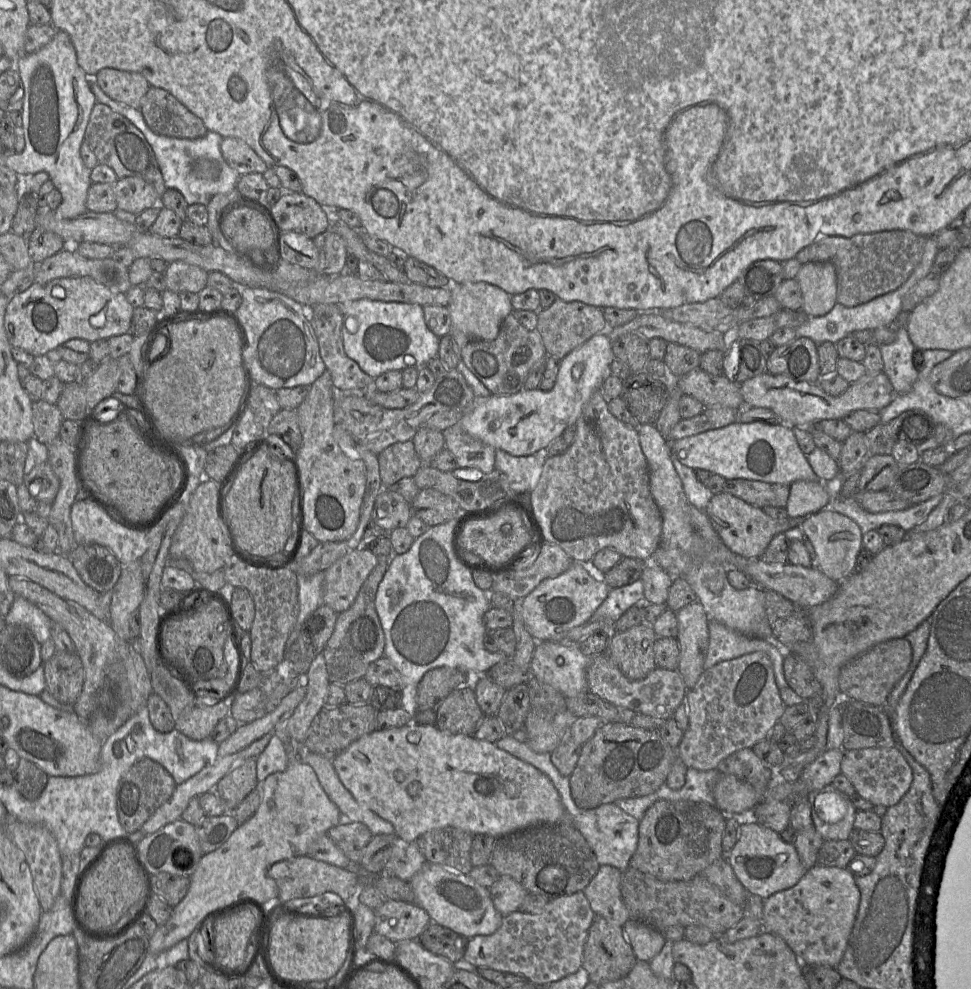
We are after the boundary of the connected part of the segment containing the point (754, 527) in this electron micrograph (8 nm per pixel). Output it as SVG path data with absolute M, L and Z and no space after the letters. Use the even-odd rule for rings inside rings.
M724 492L714 494L705 508L709 520L721 541L732 552L744 557L761 557L772 538L793 527L800 526L804 518L787 518L782 522L766 515L762 508Z

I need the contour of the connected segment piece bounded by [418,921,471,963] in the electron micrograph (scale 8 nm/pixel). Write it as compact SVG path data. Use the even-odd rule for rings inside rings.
M432 921L418 937L425 949L452 963L463 959L469 939Z

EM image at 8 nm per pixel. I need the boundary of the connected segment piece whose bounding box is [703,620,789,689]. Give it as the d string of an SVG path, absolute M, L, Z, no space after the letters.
M709 620L709 645L704 660L704 670L723 661L732 660L743 655L763 651L771 659L775 674L775 682L779 689L789 687L783 670L786 652L774 640L743 635L724 624Z

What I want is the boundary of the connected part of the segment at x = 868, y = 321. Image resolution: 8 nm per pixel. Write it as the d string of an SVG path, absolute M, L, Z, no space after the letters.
M927 237L924 253L920 263L907 281L898 289L855 307L846 307L837 302L832 310L826 315L807 318L801 326L795 329L798 336L797 338L810 338L817 345L823 342L836 344L841 339L852 335L856 331L873 331L879 327L890 327L895 322L898 315L902 312L902 302L904 297L921 279L932 271L933 263L938 251L939 246L935 237Z

